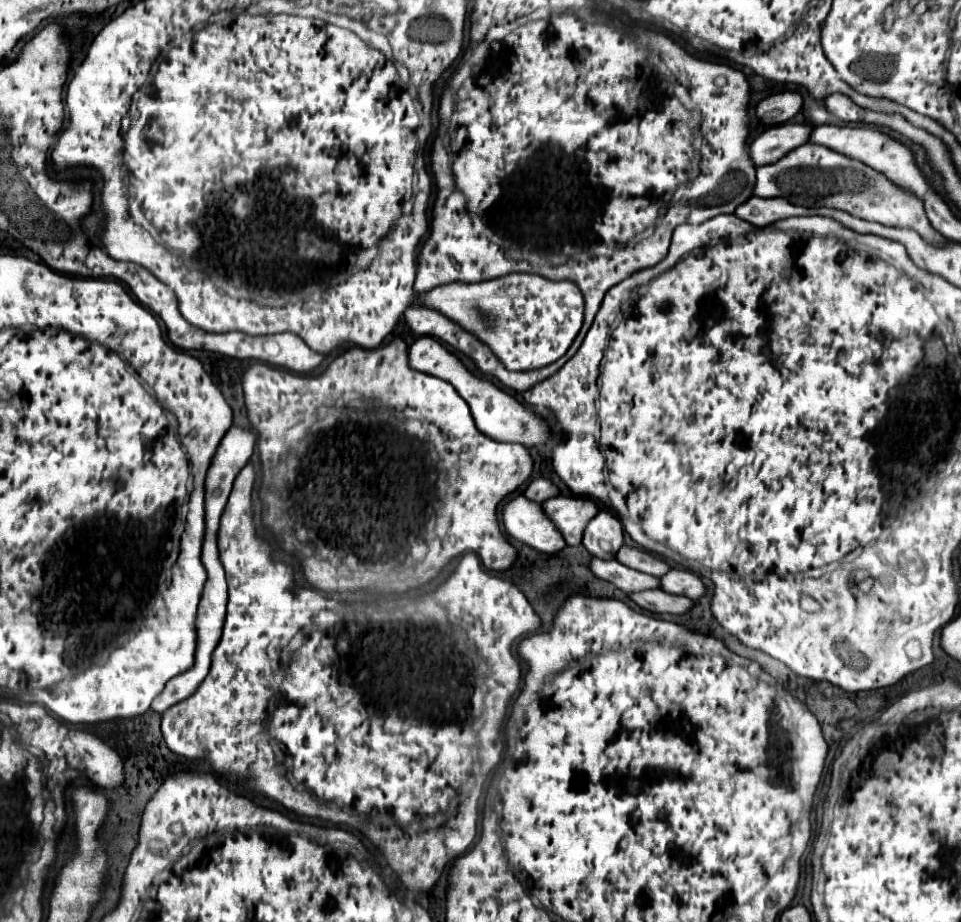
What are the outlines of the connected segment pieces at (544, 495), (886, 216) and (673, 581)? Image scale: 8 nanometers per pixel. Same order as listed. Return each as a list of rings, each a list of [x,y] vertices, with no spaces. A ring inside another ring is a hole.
[[[538,477],[538,479],[532,479],[532,481],[528,483],[528,487],[524,489],[524,495],[526,495],[526,499],[530,499],[530,501],[542,503],[544,499],[556,497],[556,495],[558,495],[558,489],[556,489],[548,479]]]
[[[806,143],[792,149],[780,161],[758,167],[752,193],[756,197],[786,197],[790,199],[790,203],[804,207],[836,207],[858,219],[878,221],[892,227],[910,227],[924,239],[934,243],[944,241],[938,231],[932,231],[920,199],[908,195],[906,191],[900,191],[898,187],[892,187],[892,183],[888,183],[884,175],[872,171],[870,167],[864,167],[864,163],[856,163],[854,159],[848,159],[836,151],[828,151],[828,147]]]
[[[670,569],[666,575],[662,575],[660,589],[674,593],[674,595],[684,595],[684,597],[694,599],[694,601],[704,593],[702,581],[686,569]]]

